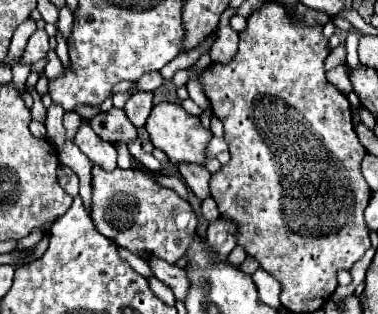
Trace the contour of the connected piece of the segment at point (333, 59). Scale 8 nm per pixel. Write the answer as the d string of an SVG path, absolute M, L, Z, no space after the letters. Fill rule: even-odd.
M343 46L331 50L329 56L325 58L325 70L333 70L333 68L337 68L343 60L345 60L345 48L343 48Z

